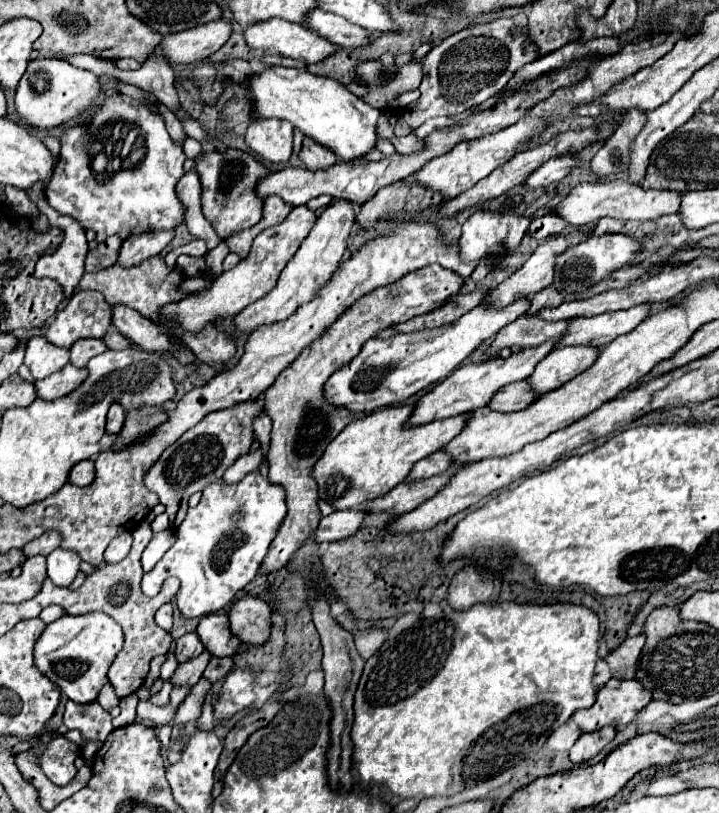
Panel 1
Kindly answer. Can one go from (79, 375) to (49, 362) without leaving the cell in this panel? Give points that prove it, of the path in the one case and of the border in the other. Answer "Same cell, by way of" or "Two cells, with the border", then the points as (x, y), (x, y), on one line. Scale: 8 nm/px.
Two cells, with the border (36, 381), (48, 378), (49, 376), (51, 376), (51, 374), (54, 374), (55, 372), (59, 372), (59, 370), (62, 370), (69, 363)

